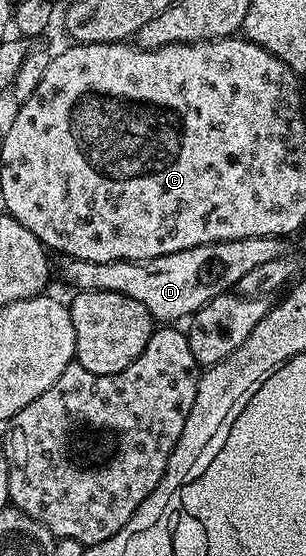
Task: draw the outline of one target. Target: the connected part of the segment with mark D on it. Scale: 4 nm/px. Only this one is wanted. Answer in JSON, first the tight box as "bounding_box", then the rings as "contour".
{"bounding_box":[62,237,284,323],"contour":[[[245,237],[235,241],[217,241],[211,245],[197,245],[184,251],[176,251],[172,255],[160,255],[147,261],[109,261],[108,263],[92,263],[91,261],[63,260],[62,273],[71,285],[71,290],[87,293],[88,291],[112,291],[120,295],[128,295],[128,299],[136,299],[136,303],[144,303],[151,318],[158,323],[178,323],[178,320],[189,318],[200,307],[204,307],[213,297],[233,290],[248,271],[262,266],[265,262],[283,256],[284,243],[282,237]]]}

